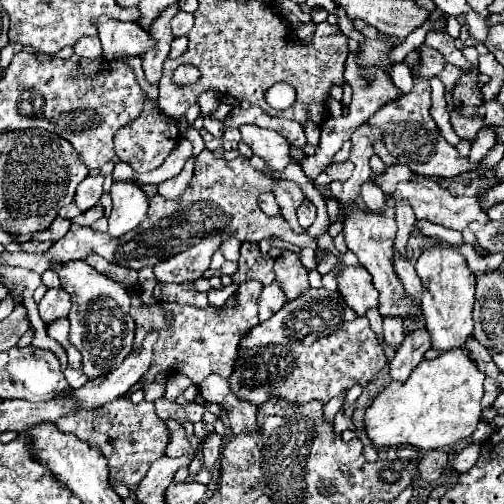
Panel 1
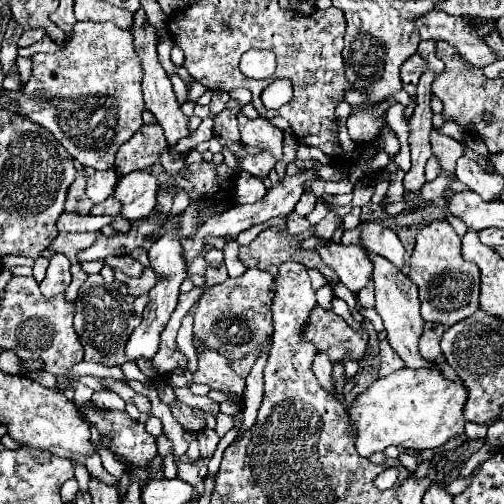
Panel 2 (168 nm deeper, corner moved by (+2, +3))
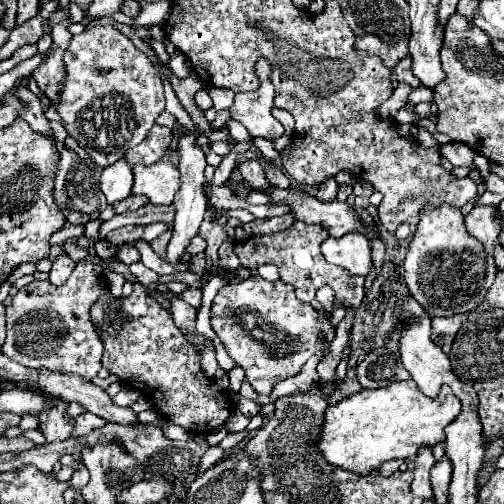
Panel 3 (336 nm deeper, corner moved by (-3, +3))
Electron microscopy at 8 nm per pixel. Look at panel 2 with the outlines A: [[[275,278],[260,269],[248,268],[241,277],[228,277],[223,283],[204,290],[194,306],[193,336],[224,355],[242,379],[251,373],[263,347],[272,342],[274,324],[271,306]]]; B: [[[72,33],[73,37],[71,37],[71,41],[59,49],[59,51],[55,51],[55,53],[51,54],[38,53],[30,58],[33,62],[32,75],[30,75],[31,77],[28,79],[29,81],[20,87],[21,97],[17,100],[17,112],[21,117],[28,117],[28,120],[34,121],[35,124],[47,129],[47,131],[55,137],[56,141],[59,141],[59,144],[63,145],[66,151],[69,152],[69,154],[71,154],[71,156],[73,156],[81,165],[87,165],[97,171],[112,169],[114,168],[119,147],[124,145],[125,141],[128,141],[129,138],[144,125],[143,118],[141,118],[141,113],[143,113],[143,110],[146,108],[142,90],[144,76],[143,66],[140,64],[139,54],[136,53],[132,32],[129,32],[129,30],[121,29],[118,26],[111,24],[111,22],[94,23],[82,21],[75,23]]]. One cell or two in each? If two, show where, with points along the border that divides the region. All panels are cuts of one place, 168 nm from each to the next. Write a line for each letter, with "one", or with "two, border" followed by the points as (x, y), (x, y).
A: one
B: one

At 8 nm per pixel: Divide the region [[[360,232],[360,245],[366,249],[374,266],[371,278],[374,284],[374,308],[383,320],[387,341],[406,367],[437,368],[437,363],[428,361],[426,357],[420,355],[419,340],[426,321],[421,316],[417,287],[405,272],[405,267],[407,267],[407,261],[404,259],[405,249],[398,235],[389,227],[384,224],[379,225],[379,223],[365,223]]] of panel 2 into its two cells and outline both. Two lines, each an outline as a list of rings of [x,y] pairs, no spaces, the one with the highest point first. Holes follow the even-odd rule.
[[[365,223],[360,232],[360,245],[366,252],[388,259],[396,269],[405,270],[407,267],[407,261],[404,259],[405,249],[395,232],[379,223]]]
[[[368,253],[374,266],[372,278],[374,284],[374,308],[383,320],[387,341],[391,348],[403,360],[406,367],[417,368],[437,368],[437,363],[428,361],[426,357],[420,355],[419,340],[423,334],[426,321],[423,320],[420,312],[420,299],[417,287],[405,270],[396,269],[391,261],[375,253]]]

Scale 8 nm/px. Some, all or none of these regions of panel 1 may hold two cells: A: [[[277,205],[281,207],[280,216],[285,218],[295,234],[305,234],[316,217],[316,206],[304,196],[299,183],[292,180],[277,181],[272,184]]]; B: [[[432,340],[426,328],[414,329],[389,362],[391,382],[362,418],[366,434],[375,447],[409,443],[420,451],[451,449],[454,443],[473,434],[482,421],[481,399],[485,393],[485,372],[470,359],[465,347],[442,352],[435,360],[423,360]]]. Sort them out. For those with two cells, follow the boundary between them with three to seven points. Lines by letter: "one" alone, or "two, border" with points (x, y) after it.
A: two, border (305, 198), (296, 210), (297, 221), (304, 229)
B: two, border (423, 361), (410, 372), (405, 381), (392, 381)

